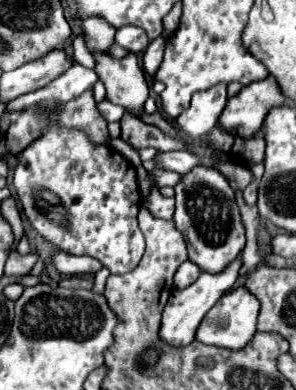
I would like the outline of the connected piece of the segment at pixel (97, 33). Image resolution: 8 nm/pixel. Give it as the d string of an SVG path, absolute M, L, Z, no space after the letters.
M101 16L85 18L83 28L85 28L85 42L91 52L105 52L113 44L113 36L117 32L117 28Z

